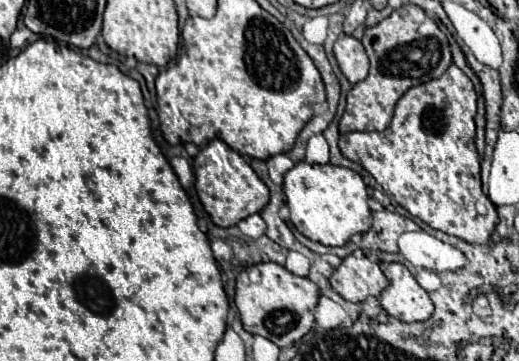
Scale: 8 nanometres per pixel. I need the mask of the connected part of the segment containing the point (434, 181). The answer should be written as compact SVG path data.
M450 66L440 78L410 88L396 104L394 120L384 132L348 132L340 136L340 152L352 162L362 164L382 186L412 216L426 222L430 228L462 238L468 244L486 244L498 226L498 210L482 192L480 156L474 146L474 116L476 90L470 78L458 68Z

